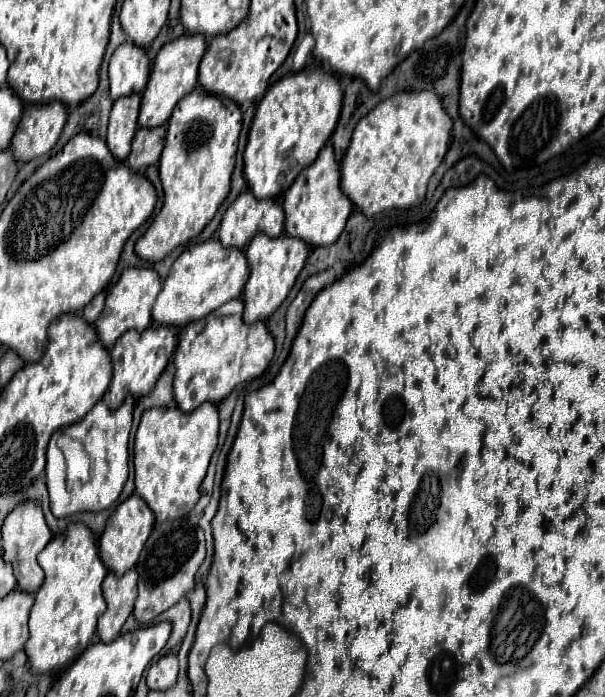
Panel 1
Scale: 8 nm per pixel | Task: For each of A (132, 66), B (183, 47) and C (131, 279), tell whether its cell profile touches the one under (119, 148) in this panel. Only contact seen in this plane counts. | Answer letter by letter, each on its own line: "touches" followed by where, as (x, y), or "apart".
A: touches (128, 94)
B: touches (139, 110)
C: apart

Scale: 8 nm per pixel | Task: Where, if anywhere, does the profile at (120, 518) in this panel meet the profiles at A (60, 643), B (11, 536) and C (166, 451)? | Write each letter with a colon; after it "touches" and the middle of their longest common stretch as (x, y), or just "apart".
A: touches (100, 556)
B: apart
C: touches (148, 506)

